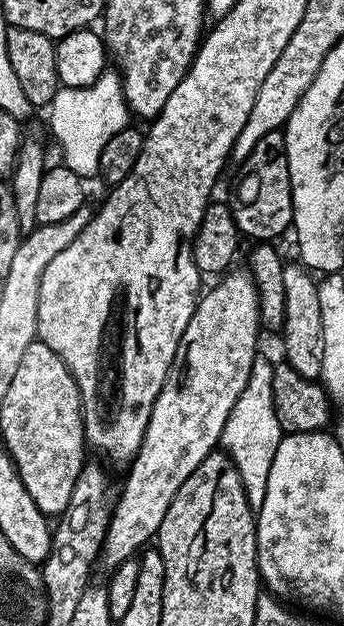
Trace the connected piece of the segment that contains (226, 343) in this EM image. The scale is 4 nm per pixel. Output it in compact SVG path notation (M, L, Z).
M243 267L232 268L216 281L219 282L208 293L206 290L200 296L189 327L181 335L171 375L153 403L153 415L149 427L145 427L141 447L130 462L123 490L118 490L101 552L101 565L107 571L132 560L150 542L147 540L158 534L173 495L197 471L201 459L216 452L229 411L233 411L233 403L245 391L261 334L259 292Z

